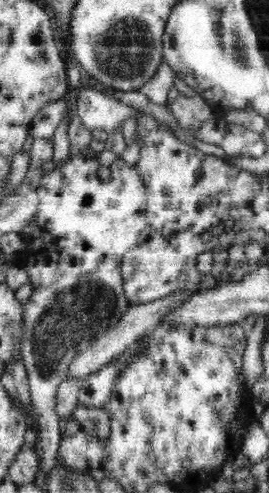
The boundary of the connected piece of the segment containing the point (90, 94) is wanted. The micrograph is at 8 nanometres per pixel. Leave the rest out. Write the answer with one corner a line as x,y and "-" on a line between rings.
84,87
75,94
74,111
81,118
81,123
85,128
89,128
91,131
97,128
109,134
119,130
126,119
136,116
136,111
131,106
116,100
115,97
105,95
99,90
95,90
95,88

